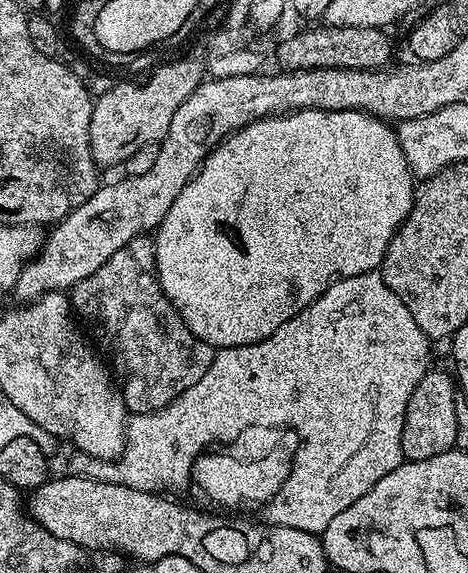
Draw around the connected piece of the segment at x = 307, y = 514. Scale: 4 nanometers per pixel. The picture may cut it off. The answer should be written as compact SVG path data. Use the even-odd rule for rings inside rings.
M378 270L338 279L336 283L329 285L329 289L325 289L325 293L321 293L321 297L317 297L317 301L285 321L285 325L281 325L277 333L253 345L218 348L215 360L211 362L209 369L205 369L205 377L201 377L201 381L197 381L193 389L187 389L180 399L174 399L160 411L131 415L127 421L127 440L117 459L95 459L92 455L75 453L72 454L70 474L84 475L86 479L96 479L99 483L116 483L152 493L158 492L158 487L183 487L187 482L192 482L195 464L200 456L220 441L227 441L230 435L235 435L235 431L239 431L243 423L282 421L287 419L287 409L293 409L295 415L291 417L295 419L291 421L295 427L299 427L300 434L311 439L311 457L298 455L298 464L289 469L287 480L262 511L267 518L264 520L270 526L301 529L310 535L319 535L329 525L329 521L337 517L337 513L345 513L345 509L349 509L353 501L365 497L365 493L369 493L369 489L373 489L377 481L385 477L385 473L393 473L393 469L404 462L401 433L405 425L405 409L409 405L409 397L413 397L413 389L417 389L421 377L427 375L431 347L432 340L427 338L421 325L413 321L413 313L409 313L405 301L401 301L401 297L397 297L397 293L389 289ZM327 347L341 347L341 367L345 367L341 371L345 371L345 379L349 379L351 385L349 409L341 413L329 413L331 409L325 403L329 391L323 389L321 379L317 387L311 381L309 391L313 391L313 401L305 401L305 395L301 395L301 391L297 389L297 383L307 383L309 379L313 379L313 375L317 377L317 365L325 361L321 349ZM297 397L303 397L303 407L299 405ZM299 409L307 409L303 411L303 419L297 419Z

